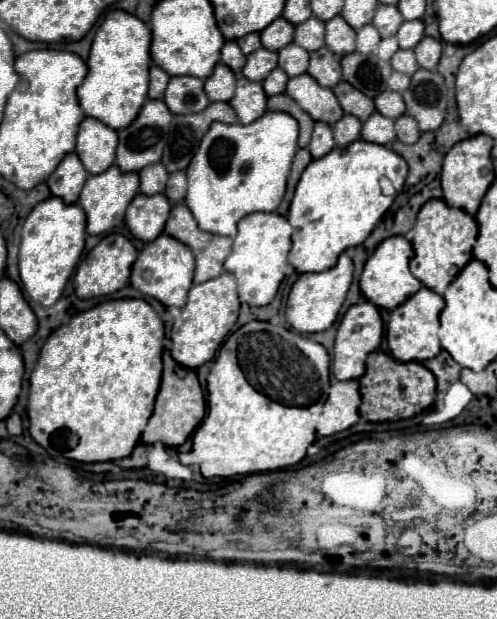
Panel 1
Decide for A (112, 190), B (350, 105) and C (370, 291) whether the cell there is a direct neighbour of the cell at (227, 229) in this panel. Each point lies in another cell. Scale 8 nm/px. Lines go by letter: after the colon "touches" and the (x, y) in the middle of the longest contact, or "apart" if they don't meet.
A: apart
B: apart
C: apart

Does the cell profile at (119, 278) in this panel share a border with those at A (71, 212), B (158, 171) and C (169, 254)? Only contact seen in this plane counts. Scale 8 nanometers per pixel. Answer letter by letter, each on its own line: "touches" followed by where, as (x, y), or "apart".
A: touches (77, 266)
B: apart
C: touches (131, 268)

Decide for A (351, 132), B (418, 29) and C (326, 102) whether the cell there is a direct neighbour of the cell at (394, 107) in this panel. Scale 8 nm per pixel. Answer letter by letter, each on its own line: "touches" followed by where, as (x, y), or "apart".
A: apart
B: apart
C: apart

